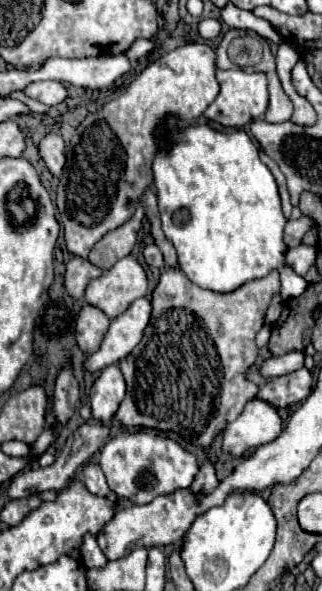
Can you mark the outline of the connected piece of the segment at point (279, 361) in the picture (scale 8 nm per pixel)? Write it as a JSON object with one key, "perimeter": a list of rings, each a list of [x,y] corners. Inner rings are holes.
{"perimeter":[[[293,350],[293,352],[287,352],[283,356],[271,356],[269,360],[265,360],[261,366],[261,374],[265,378],[275,378],[275,376],[295,372],[299,368],[303,368],[303,352]]]}

